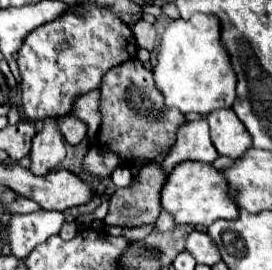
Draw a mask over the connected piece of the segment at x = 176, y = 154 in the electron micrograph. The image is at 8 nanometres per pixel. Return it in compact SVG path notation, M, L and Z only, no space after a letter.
M205 119L189 121L177 131L177 141L171 147L169 155L161 161L161 167L169 173L175 165L183 161L199 161L199 163L213 163L219 157L211 137L209 125Z

